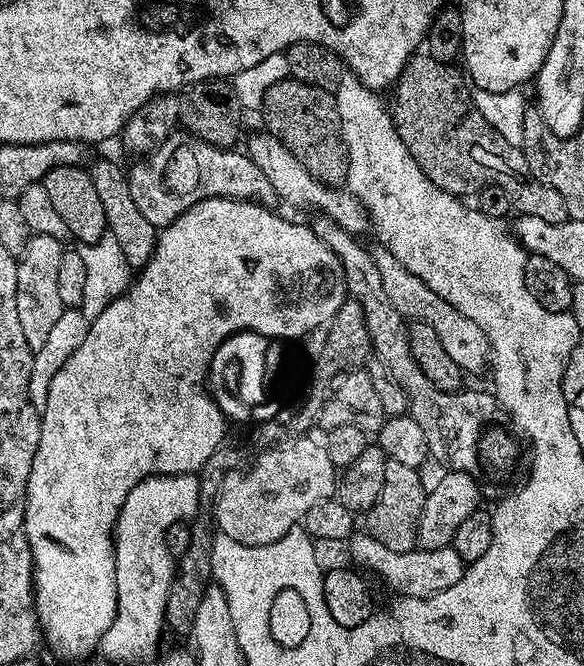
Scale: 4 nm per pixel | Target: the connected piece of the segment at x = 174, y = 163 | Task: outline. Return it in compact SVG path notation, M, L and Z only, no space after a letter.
M183 130L137 160L140 161L133 168L127 169L130 198L158 230L173 224L190 206L219 196L227 200L255 200L265 206L277 203L274 186L247 154L236 148L210 146L210 142L202 142Z

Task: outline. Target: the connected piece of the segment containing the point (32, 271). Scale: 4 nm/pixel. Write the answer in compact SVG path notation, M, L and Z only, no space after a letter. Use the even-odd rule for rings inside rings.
M29 235L22 254L16 261L18 270L18 322L22 326L22 334L26 334L26 342L33 350L42 347L50 335L50 329L56 325L65 306L58 294L58 266L61 265L65 245L54 238Z

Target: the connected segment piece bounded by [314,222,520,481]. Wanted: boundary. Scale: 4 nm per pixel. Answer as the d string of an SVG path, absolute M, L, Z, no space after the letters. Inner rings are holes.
M331 222L323 223L315 225L314 231L338 258L347 295L362 306L375 359L380 360L386 370L390 370L394 382L398 382L398 386L406 394L407 415L412 416L422 429L422 434L426 434L429 457L433 461L441 460L445 469L465 472L481 481L506 479L520 460L520 448L516 445L515 438L508 433L505 413L495 395L491 391L438 390L434 382L430 382L430 378L422 374L418 362L414 362L414 354L410 354L409 321L404 319L401 312L394 310L394 302L390 302L390 297L382 286L382 274L378 274L378 266L371 251L367 247L364 249L353 233L342 230Z

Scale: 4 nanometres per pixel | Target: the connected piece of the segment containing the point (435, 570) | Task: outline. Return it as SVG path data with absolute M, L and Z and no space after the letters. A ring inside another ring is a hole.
M360 530L347 541L346 547L352 551L353 558L357 560L355 563L361 569L369 568L390 591L396 592L392 594L395 594L397 597L433 596L442 590L450 590L450 586L454 586L454 582L458 582L464 577L466 562L450 546L439 548L438 550L430 550L429 548L417 546L410 552L399 552L398 550L390 550L390 546L382 546L382 542L378 542L378 538L374 538L367 530Z

